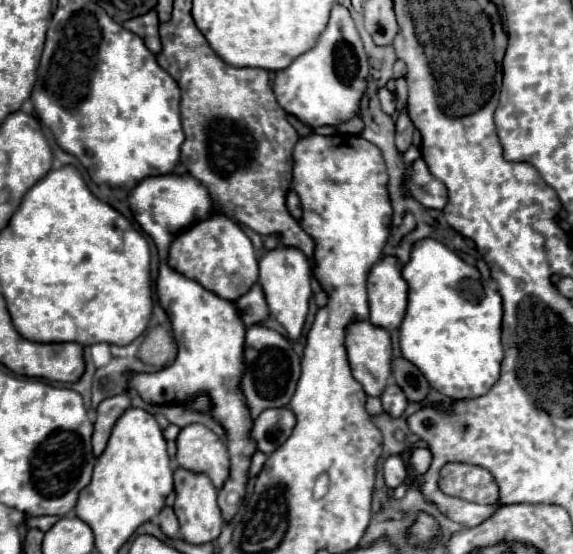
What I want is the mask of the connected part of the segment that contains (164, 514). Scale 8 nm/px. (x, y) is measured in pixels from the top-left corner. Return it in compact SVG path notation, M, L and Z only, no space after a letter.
M165 506L161 512L159 512L159 520L161 520L161 530L169 536L169 538L175 538L177 532L179 532L179 522L177 522L177 516L173 512L171 506Z

